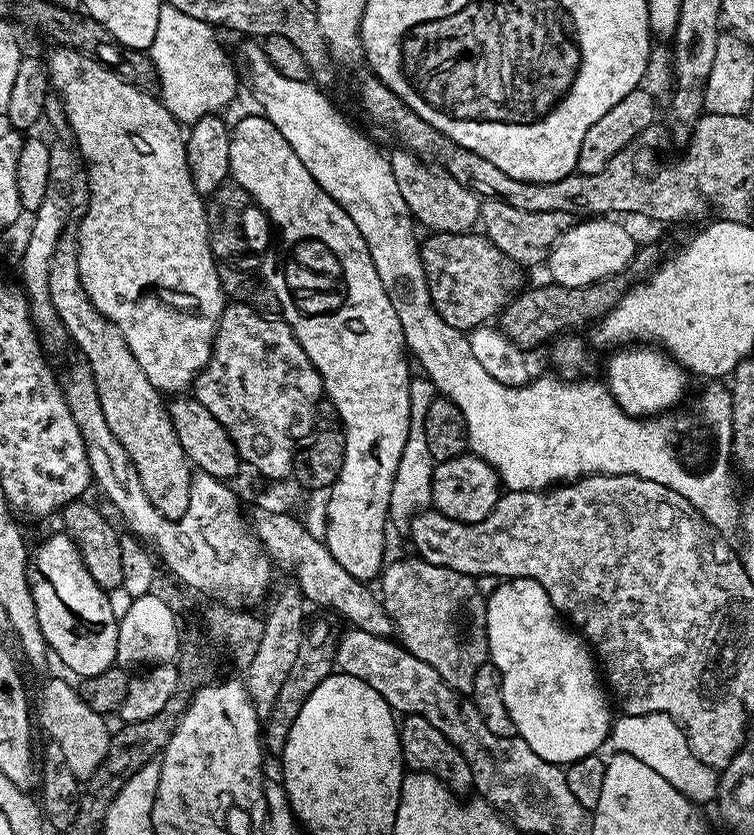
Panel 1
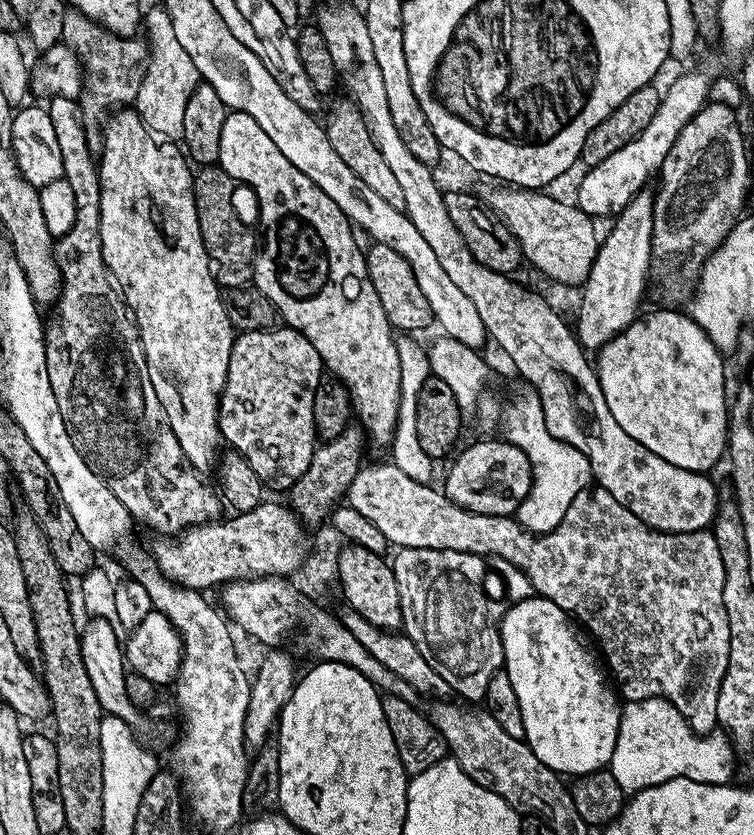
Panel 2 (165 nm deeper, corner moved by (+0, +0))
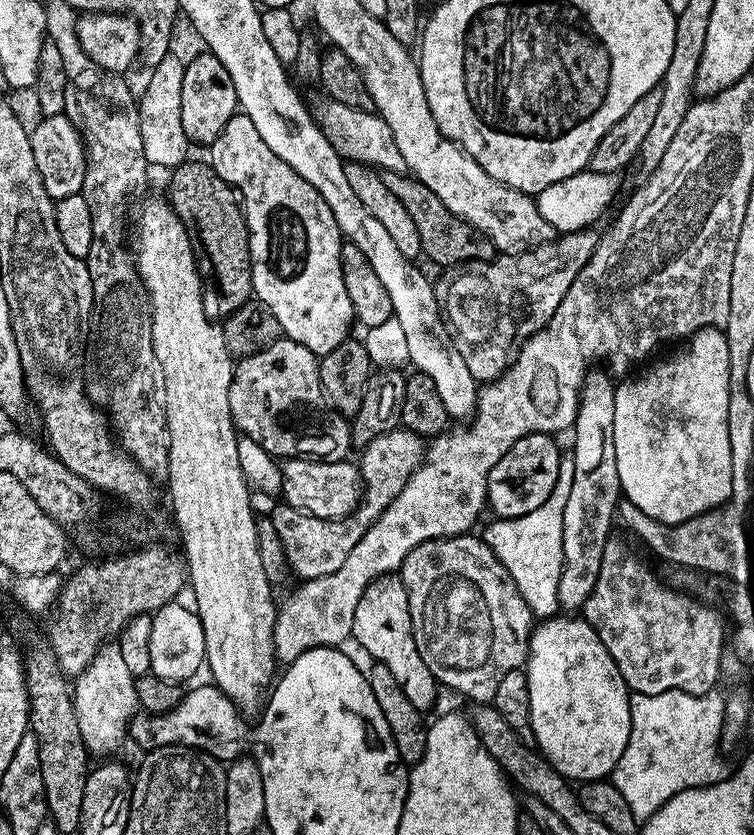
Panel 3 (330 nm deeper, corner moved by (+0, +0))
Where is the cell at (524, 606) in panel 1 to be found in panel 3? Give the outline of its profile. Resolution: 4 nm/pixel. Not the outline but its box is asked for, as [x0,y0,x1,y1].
[528,614,630,782]

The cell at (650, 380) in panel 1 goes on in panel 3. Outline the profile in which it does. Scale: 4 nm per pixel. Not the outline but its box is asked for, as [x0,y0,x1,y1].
[614,327,731,523]

